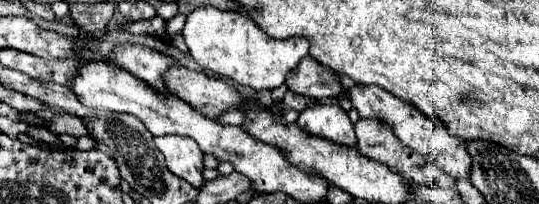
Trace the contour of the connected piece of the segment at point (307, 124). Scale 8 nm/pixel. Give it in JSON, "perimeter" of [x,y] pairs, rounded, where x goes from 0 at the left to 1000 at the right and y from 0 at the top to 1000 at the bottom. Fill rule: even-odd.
{"perimeter":[[[581,515],[558,544],[555,623],[584,662],[599,662],[629,711],[659,721],[659,642],[644,554],[629,515]]]}

